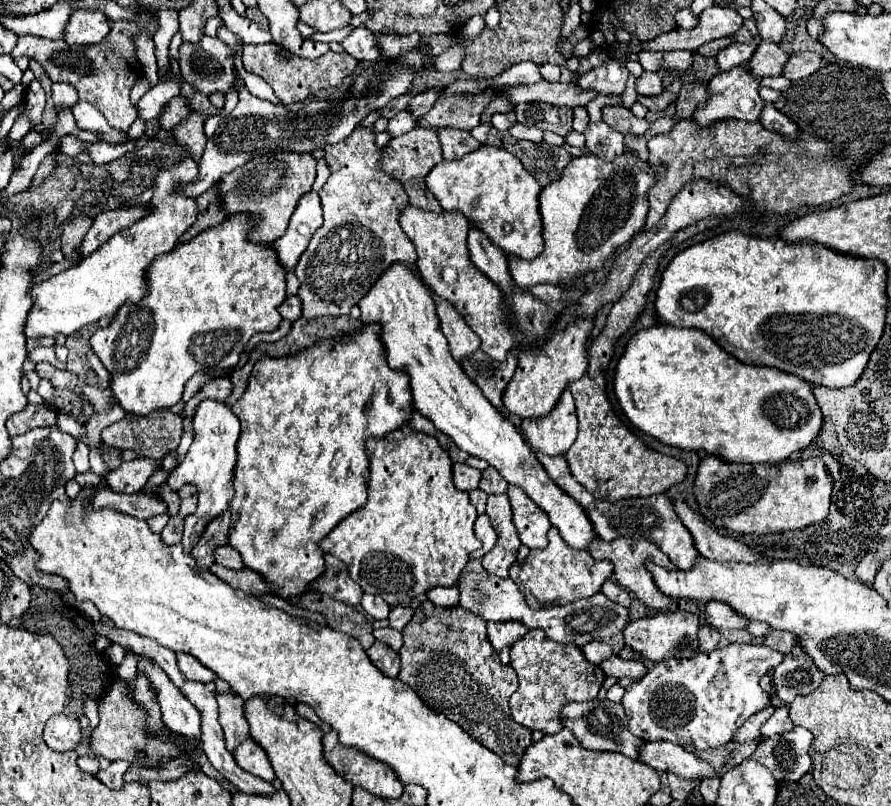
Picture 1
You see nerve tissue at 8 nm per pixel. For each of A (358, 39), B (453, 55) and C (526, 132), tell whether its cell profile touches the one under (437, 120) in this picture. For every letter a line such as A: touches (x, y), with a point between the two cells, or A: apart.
A: apart
B: apart
C: apart

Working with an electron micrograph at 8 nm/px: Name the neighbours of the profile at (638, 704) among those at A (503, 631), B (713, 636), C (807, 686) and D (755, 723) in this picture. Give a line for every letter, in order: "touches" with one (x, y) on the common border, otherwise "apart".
A: apart
B: touches (714, 649)
C: touches (778, 664)
D: touches (749, 717)

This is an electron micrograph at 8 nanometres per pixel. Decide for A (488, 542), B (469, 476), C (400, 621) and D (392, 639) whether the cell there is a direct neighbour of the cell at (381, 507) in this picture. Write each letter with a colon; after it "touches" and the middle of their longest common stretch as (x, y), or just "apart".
A: touches (476, 537)
B: touches (453, 483)
C: touches (400, 604)
D: apart

